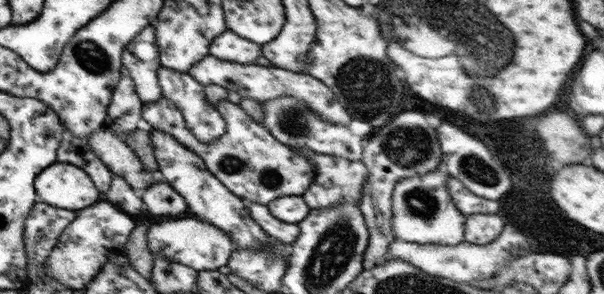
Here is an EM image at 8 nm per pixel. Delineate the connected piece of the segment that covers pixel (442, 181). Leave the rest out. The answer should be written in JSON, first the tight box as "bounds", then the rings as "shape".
{"bounds":[392,169,466,245],"shape":[[[437,169],[427,174],[415,174],[397,181],[392,193],[393,234],[397,240],[420,245],[458,245],[464,242],[466,216],[455,206],[447,190],[449,177],[449,174]]]}

